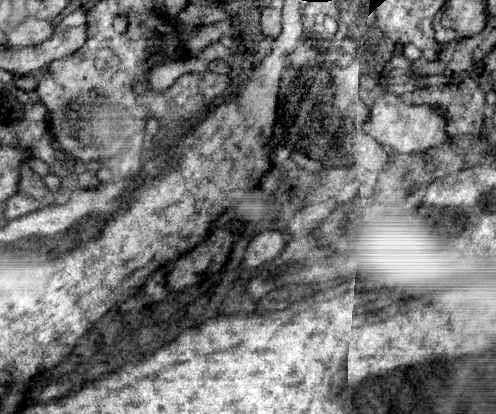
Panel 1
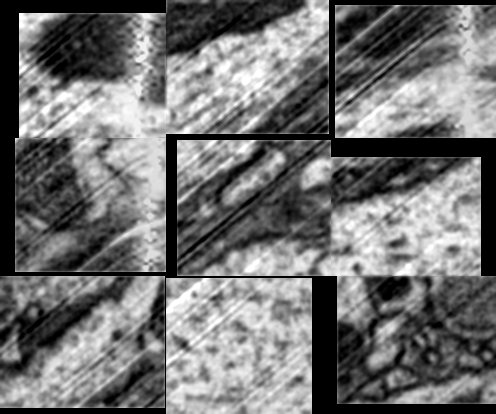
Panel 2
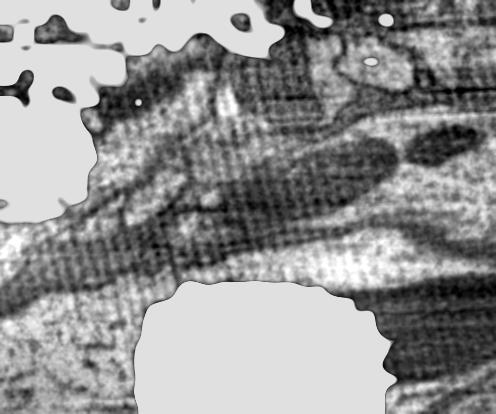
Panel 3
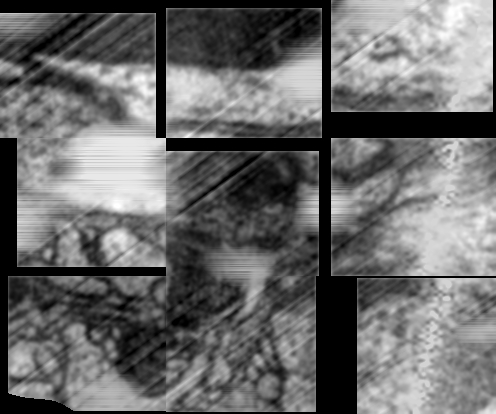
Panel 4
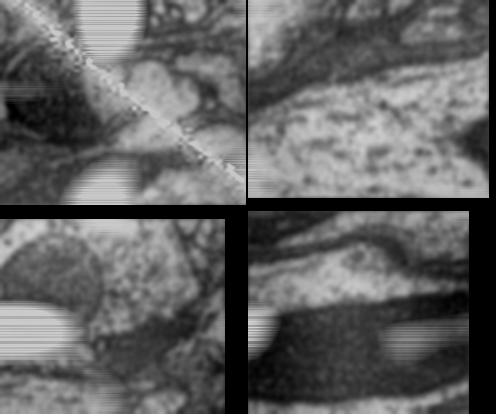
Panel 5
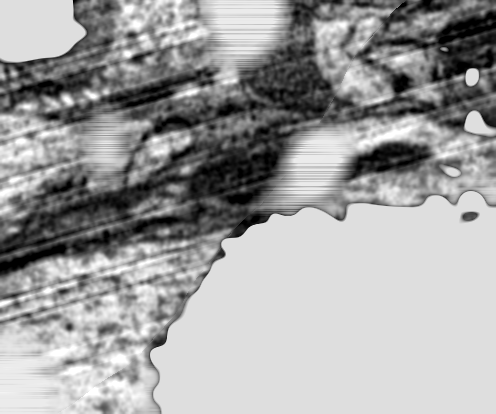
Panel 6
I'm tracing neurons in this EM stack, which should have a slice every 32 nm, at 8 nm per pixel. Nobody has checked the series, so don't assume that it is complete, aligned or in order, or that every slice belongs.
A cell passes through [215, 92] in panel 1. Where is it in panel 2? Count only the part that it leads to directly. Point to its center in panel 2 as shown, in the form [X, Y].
[479, 280]

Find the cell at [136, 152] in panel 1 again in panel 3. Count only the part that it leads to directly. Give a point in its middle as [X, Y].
[88, 115]

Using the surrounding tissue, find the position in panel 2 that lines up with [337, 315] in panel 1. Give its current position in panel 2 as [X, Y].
[378, 108]

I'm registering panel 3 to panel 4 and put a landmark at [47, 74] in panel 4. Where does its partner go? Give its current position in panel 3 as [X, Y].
[482, 256]

